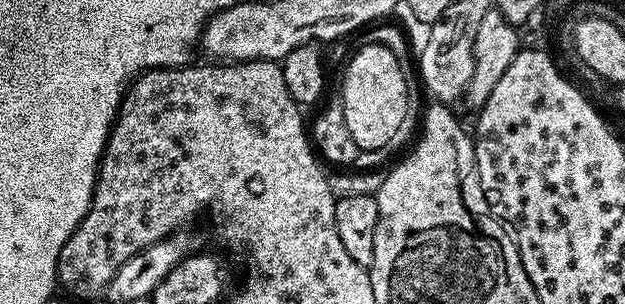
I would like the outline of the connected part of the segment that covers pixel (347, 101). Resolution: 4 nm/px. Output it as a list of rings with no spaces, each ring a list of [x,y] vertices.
[[[363,43],[356,48],[357,52],[349,59],[345,67],[345,76],[341,79],[341,116],[347,121],[349,141],[358,152],[377,151],[385,147],[401,131],[405,118],[409,115],[409,83],[405,70],[401,67],[398,55],[384,43]]]

